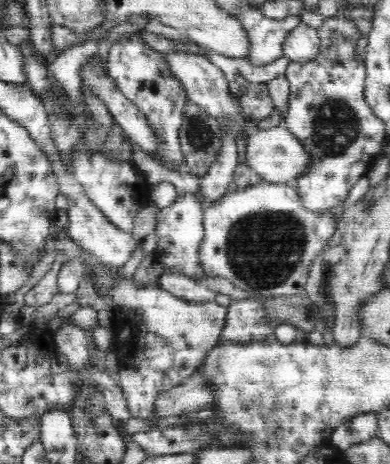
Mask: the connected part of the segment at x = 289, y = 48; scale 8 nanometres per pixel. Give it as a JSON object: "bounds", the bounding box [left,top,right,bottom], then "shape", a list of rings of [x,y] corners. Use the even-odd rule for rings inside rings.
{"bounds":[283,22,320,62],"shape":[[[300,22],[284,40],[283,56],[292,62],[310,61],[318,55],[320,48],[317,29]]]}

